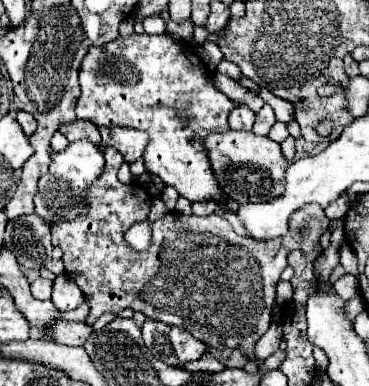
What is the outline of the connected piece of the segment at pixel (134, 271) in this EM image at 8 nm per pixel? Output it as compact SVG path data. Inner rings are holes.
M108 147L104 157L104 171L88 189L88 213L52 227L52 245L64 251L66 273L76 281L90 307L86 323L94 325L108 311L142 311L154 321L188 329L212 349L238 347L244 357L256 361L258 369L262 369L262 359L254 355L254 345L270 327L276 283L288 265L288 255L294 249L314 249L328 231L324 209L320 205L304 205L290 217L288 233L270 241L240 237L218 215L192 215L192 221L184 221L184 217L180 221L156 221L152 223L150 247L136 251L124 241L124 233L134 223L148 219L152 197L136 183L124 185L118 181L116 173L124 159L114 147Z

